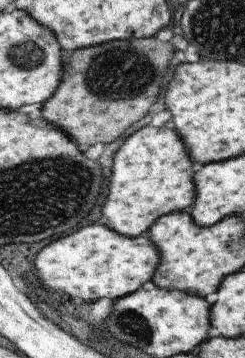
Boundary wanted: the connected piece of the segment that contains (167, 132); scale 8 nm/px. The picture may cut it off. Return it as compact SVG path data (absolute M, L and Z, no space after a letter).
M170 125L138 129L124 140L112 159L109 193L100 213L106 217L105 226L123 236L142 236L160 216L188 211L195 198L195 167L182 140Z

